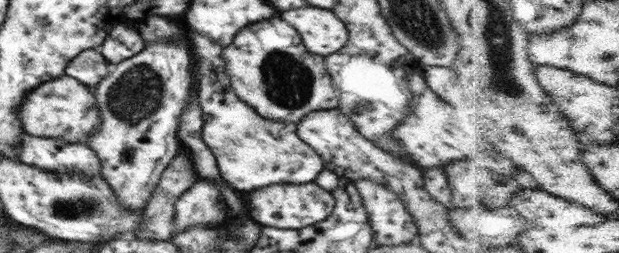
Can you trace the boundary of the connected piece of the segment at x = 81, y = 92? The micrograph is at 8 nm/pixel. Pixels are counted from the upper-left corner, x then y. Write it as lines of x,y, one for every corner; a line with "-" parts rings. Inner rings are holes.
68,74
40,84
26,94
19,107
18,117
24,131
34,137
52,137
70,143
86,144
91,133
101,124
95,93

